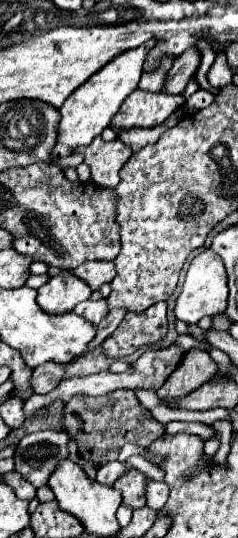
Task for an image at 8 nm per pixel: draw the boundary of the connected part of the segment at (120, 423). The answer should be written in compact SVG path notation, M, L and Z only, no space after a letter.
M116 390L106 396L90 398L90 396L76 396L64 408L64 428L78 444L78 454L84 460L94 462L98 468L118 460L120 448L128 442L148 448L152 440L164 434L164 424L154 420L154 416L138 402L132 390Z

